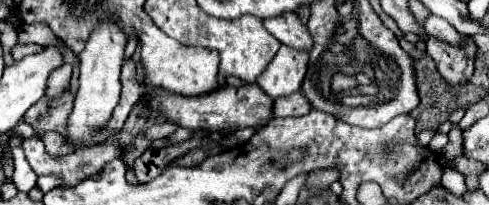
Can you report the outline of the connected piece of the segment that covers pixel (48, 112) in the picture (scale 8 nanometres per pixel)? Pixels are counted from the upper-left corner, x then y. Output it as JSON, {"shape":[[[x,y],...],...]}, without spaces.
{"shape":[[[67,86],[59,98],[43,96],[29,112],[25,112],[25,122],[35,128],[35,134],[41,138],[47,132],[57,132],[65,138],[65,122],[73,110],[73,94]]]}

